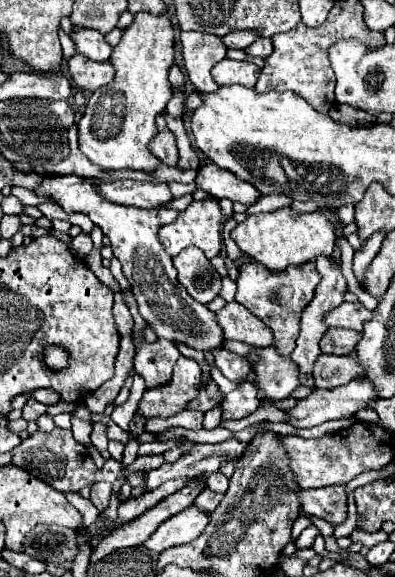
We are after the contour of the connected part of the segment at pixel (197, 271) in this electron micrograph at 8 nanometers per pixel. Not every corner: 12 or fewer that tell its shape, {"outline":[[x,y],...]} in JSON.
{"outline":[[202,250],[172,258],[178,282],[202,304],[222,288],[220,274]]}

